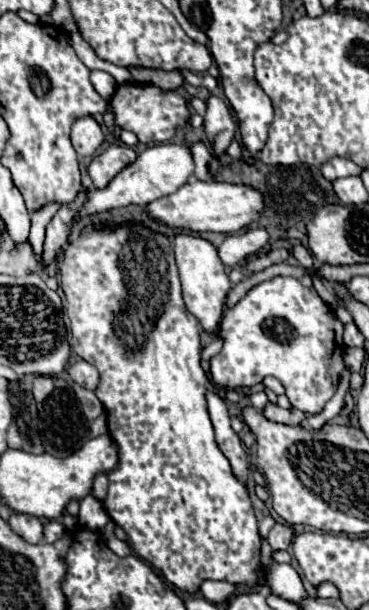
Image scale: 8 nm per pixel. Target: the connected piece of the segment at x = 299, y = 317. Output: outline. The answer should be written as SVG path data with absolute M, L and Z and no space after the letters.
M273 278L273 280L267 280L267 282L261 282L257 286L253 286L233 308L225 310L223 312L223 318L219 322L219 330L217 330L217 336L223 338L223 348L221 352L211 358L211 380L215 382L217 388L231 388L231 390L237 390L237 388L245 388L245 386L255 386L259 382L263 382L265 376L275 376L283 386L285 386L285 394L291 402L293 408L305 412L305 414L317 414L323 410L323 406L327 404L327 400L331 400L331 396L335 394L335 388L339 384L339 376L343 372L343 324L337 320L337 316L333 314L333 310L319 298L319 294L315 292L315 288L305 288L297 278Z

